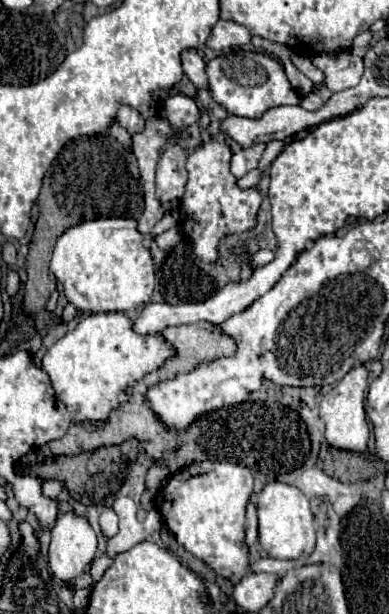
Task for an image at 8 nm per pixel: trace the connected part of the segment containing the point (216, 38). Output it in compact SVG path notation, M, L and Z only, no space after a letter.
M219 20L213 26L205 46L211 50L225 50L225 48L249 44L249 42L251 42L251 34L245 26L241 26L237 22L229 22L229 20Z

